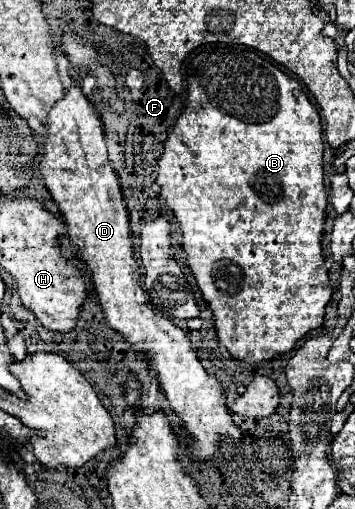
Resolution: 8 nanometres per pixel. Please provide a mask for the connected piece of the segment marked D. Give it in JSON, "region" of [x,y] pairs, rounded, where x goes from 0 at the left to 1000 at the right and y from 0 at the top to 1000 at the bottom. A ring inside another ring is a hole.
{"region":[[[203,165],[186,177],[186,189],[158,200],[158,216],[141,220],[130,255],[130,299],[113,314],[113,334],[130,354],[130,369],[158,393],[186,436],[192,464],[175,468],[175,475],[203,483],[214,507],[225,507],[254,530],[276,593],[310,644],[327,648],[366,684],[417,711],[423,723],[439,727],[439,743],[479,790],[479,802],[507,821],[524,853],[546,861],[535,904],[552,912],[569,904],[603,904],[620,864],[642,861],[665,872],[682,864],[682,845],[654,829],[625,754],[603,739],[580,735],[524,652],[411,601],[338,358],[304,314],[287,240],[265,224],[225,169]]]}

